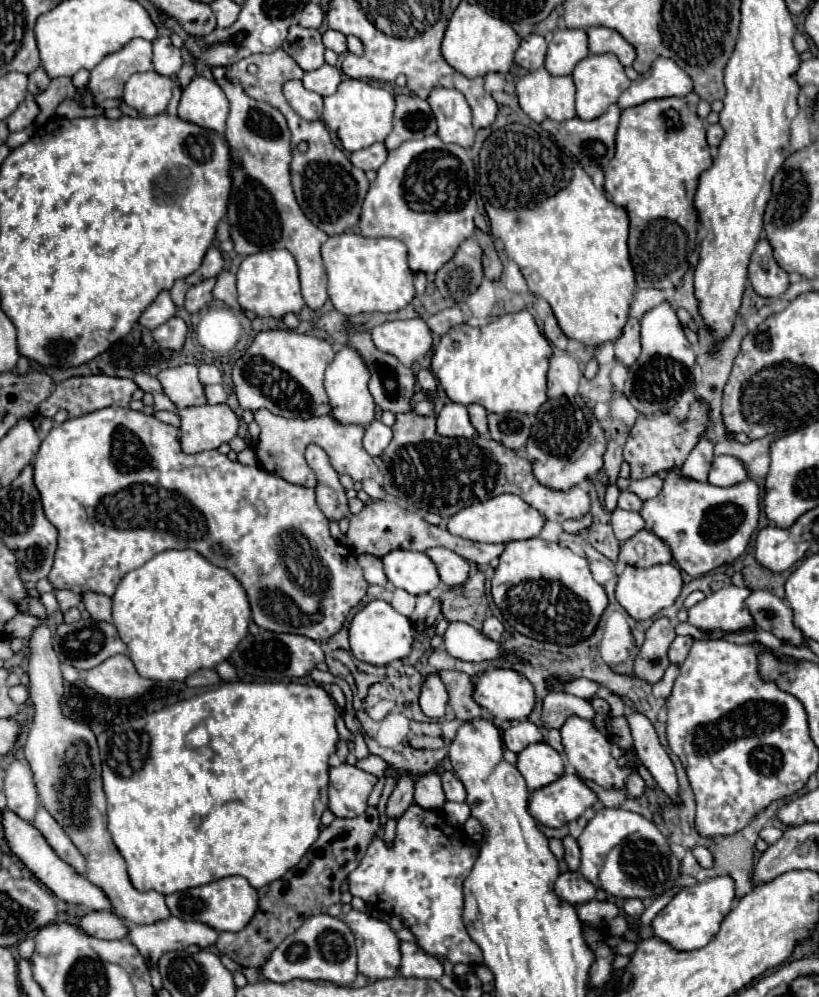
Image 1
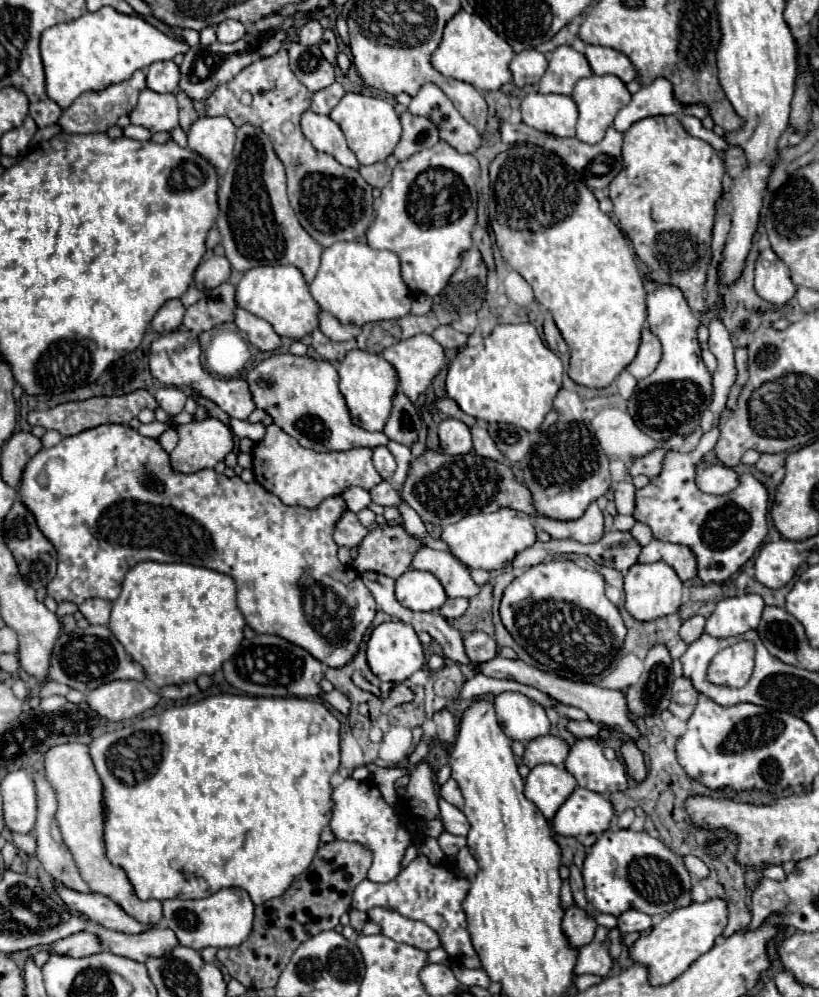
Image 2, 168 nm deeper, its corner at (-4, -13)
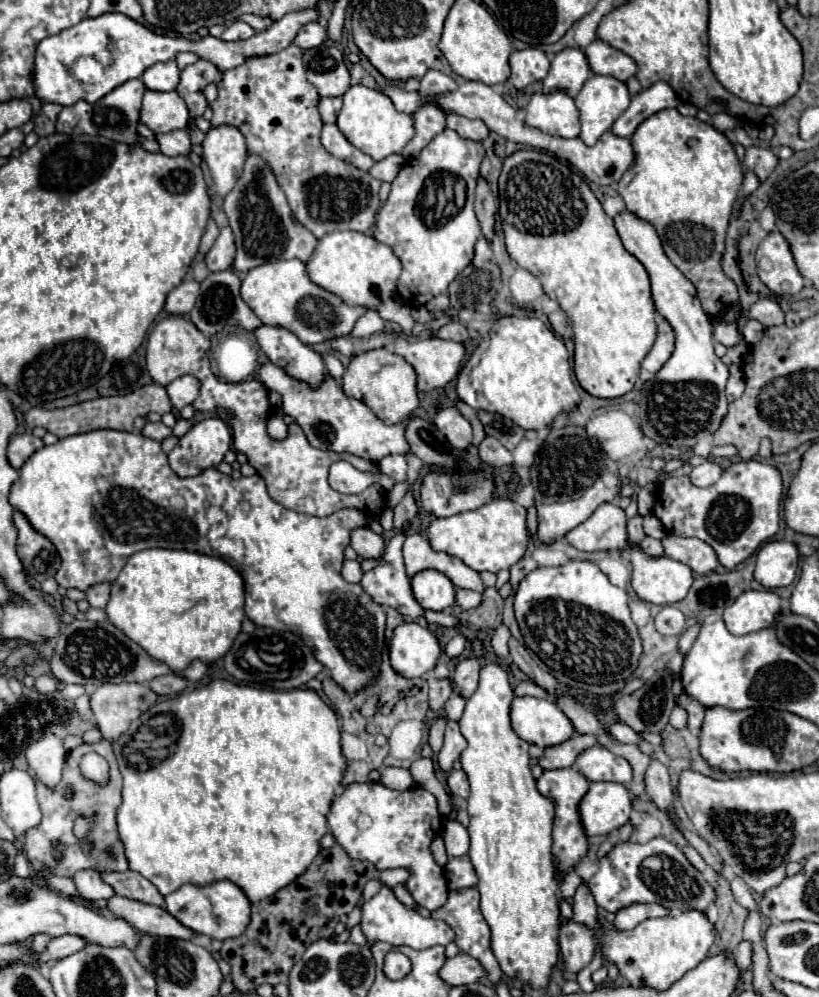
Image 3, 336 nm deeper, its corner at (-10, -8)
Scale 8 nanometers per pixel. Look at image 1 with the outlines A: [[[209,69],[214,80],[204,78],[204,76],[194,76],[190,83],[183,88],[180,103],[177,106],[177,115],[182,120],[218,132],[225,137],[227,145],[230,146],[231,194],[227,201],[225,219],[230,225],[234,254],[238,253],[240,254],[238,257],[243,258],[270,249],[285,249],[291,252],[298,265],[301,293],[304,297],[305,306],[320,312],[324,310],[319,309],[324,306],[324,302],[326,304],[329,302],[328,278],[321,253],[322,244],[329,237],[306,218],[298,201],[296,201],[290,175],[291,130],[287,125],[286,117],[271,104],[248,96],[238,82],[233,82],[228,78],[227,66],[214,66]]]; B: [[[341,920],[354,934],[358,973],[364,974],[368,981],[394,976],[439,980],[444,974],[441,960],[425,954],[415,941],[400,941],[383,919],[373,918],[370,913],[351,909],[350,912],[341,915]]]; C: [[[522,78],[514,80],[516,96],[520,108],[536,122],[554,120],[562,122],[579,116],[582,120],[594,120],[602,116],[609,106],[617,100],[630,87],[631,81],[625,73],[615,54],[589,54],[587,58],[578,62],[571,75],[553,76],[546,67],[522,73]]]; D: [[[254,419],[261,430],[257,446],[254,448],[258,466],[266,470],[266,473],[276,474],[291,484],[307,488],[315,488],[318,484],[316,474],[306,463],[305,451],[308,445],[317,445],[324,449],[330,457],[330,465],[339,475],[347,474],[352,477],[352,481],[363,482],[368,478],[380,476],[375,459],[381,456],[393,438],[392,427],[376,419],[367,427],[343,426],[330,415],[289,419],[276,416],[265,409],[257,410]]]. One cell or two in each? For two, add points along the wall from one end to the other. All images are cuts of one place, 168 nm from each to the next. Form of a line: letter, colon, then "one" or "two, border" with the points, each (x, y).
A: two, border (214, 79), (228, 101), (228, 113), (223, 134)
B: two, border (401, 941), (399, 945), (400, 960), (397, 967), (399, 975)
C: two, border (571, 74), (575, 89), (574, 107), (577, 115)
D: two, border (365, 427), (362, 436), (362, 446), (374, 459)

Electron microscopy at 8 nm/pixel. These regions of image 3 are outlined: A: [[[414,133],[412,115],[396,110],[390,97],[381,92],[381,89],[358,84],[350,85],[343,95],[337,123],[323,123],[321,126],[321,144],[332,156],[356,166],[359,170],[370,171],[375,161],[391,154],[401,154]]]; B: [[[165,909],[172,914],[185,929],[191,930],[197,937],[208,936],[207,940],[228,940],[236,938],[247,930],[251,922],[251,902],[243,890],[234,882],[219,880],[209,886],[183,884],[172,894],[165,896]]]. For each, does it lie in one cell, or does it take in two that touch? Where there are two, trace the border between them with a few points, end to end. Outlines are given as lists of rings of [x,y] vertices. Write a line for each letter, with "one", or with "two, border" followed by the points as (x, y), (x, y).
A: two, border (337, 123), (336, 125), (341, 133), (355, 147), (375, 160)
B: one

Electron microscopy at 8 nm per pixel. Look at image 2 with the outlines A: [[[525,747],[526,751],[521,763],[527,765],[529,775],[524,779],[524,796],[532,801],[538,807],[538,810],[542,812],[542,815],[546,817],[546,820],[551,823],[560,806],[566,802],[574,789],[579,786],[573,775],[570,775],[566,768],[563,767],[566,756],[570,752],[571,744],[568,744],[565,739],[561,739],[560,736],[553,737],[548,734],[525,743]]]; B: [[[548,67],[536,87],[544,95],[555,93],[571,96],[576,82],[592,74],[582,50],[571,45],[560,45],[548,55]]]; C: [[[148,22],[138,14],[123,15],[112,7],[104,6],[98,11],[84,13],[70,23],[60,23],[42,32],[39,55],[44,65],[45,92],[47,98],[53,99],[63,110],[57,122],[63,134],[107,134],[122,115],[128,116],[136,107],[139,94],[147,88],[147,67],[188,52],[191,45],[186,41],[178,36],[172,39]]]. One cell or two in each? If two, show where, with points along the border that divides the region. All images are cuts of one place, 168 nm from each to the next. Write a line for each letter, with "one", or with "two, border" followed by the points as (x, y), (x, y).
A: two, border (562, 766), (543, 763), (533, 766), (529, 770)
B: one
C: two, border (145, 71), (138, 69), (125, 80), (109, 84), (100, 90), (83, 92), (63, 110)

